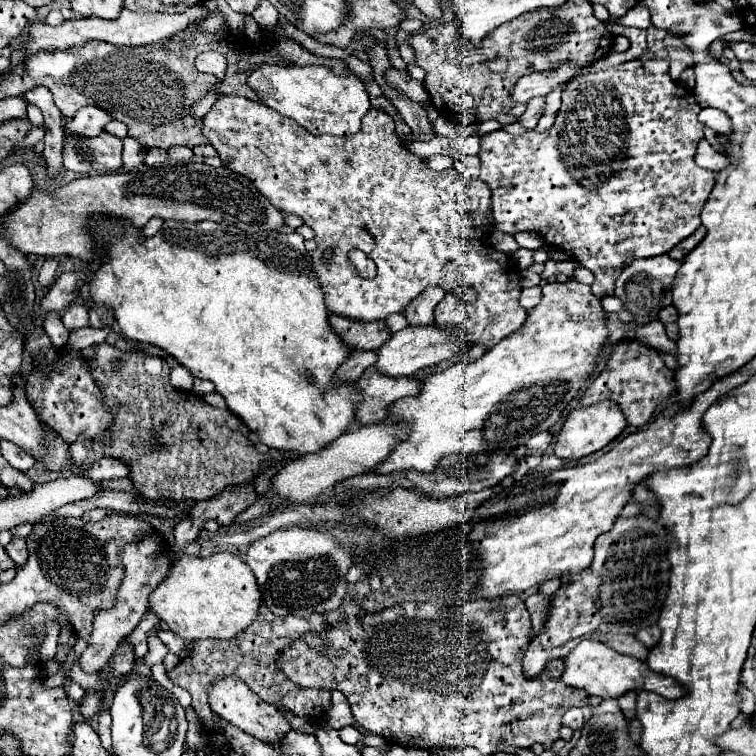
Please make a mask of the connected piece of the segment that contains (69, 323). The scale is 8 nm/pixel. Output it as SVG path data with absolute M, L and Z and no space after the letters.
M71 305L65 311L63 317L61 317L63 325L73 331L73 329L81 329L87 325L89 321L89 315L87 315L87 307L85 305Z

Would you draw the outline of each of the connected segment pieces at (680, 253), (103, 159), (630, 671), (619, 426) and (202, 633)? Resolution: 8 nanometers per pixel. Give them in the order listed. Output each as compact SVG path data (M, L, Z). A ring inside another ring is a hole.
M701 225L693 235L689 235L687 239L683 239L681 243L677 243L667 255L669 255L671 259L683 259L683 257L685 257L685 255L687 255L703 237L705 237L705 233L707 233L707 231L705 231L705 227Z
M101 131L97 137L65 135L63 167L77 173L109 173L121 169L123 143L115 135Z
M581 639L581 643L573 647L573 651L569 651L569 655L565 657L565 669L561 673L561 681L565 685L585 689L589 695L597 697L619 697L625 691L639 691L639 689L659 693L667 699L675 699L685 693L685 689L675 679L655 673L643 661L631 655L621 655L611 647L593 639Z
M599 401L589 407L577 407L565 417L561 431L557 433L555 455L561 459L581 459L585 455L591 455L591 453L603 449L609 441L613 441L625 429L625 425L627 425L625 417L619 411L617 403Z
M231 553L211 557L181 555L173 561L171 571L149 597L149 611L159 615L171 631L187 641L195 639L231 639L243 631L257 615L261 593L253 571L245 561Z

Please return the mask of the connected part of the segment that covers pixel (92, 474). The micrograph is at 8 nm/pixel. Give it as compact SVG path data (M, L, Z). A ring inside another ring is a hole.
M101 457L97 459L87 471L85 475L93 481L103 481L103 479L121 479L121 477L129 477L129 465L123 463L121 459L115 457Z

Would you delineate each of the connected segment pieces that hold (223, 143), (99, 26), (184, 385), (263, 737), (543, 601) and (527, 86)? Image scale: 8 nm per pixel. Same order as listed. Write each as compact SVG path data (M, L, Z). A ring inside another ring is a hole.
M221 95L203 117L203 135L215 147L227 169L247 177L279 211L301 217L315 231L317 249L311 253L313 275L321 283L329 313L353 321L387 319L387 315L403 313L415 297L435 285L445 291L445 297L435 307L435 325L443 329L465 329L469 347L491 349L525 325L527 311L519 303L519 269L509 255L489 243L491 225L489 213L485 211L491 211L491 189L481 179L461 177L455 167L441 173L429 169L427 159L417 157L403 145L387 113L375 107L369 109L357 135L315 137L259 101ZM327 249L333 251L331 265L323 265L323 253ZM351 249L361 249L377 263L377 277L373 281L361 279L353 271L349 263ZM457 287L471 287L477 293L477 301L461 301L455 293Z
M197 3L197 5L189 5L185 11L179 11L179 13L167 13L167 11L135 13L135 11L123 9L117 19L99 19L99 17L71 19L71 21L63 21L57 27L35 23L31 25L27 53L39 53L43 49L65 49L65 47L81 45L89 39L99 39L99 41L107 41L113 45L149 45L149 43L157 43L161 39L169 39L177 35L179 31L187 29L191 23L197 23L205 15L207 15L207 7L203 3Z
M177 365L171 369L171 383L175 383L175 387L179 387L181 391L191 391L193 381L195 381L195 377L187 367Z
M225 675L223 679L215 679L211 683L211 687L209 687L209 705L211 705L211 711L215 715L227 719L235 727L247 731L249 735L253 735L253 737L257 737L259 741L265 741L265 743L275 743L285 733L291 731L291 725L285 721L285 717L277 711L275 705L265 703L257 693L253 693L245 685L245 681L233 677L233 675Z
M531 595L525 605L527 605L527 611L531 613L531 621L533 621L533 631L531 635L537 635L539 633L539 627L543 627L543 615L547 615L547 607L549 607L549 597L543 597L543 595Z
M561 65L555 71L541 71L541 73L529 73L523 75L515 87L511 89L511 101L515 103L527 103L527 99L533 99L537 95L547 95L555 85L571 79L581 71L581 65L571 67L571 65Z

